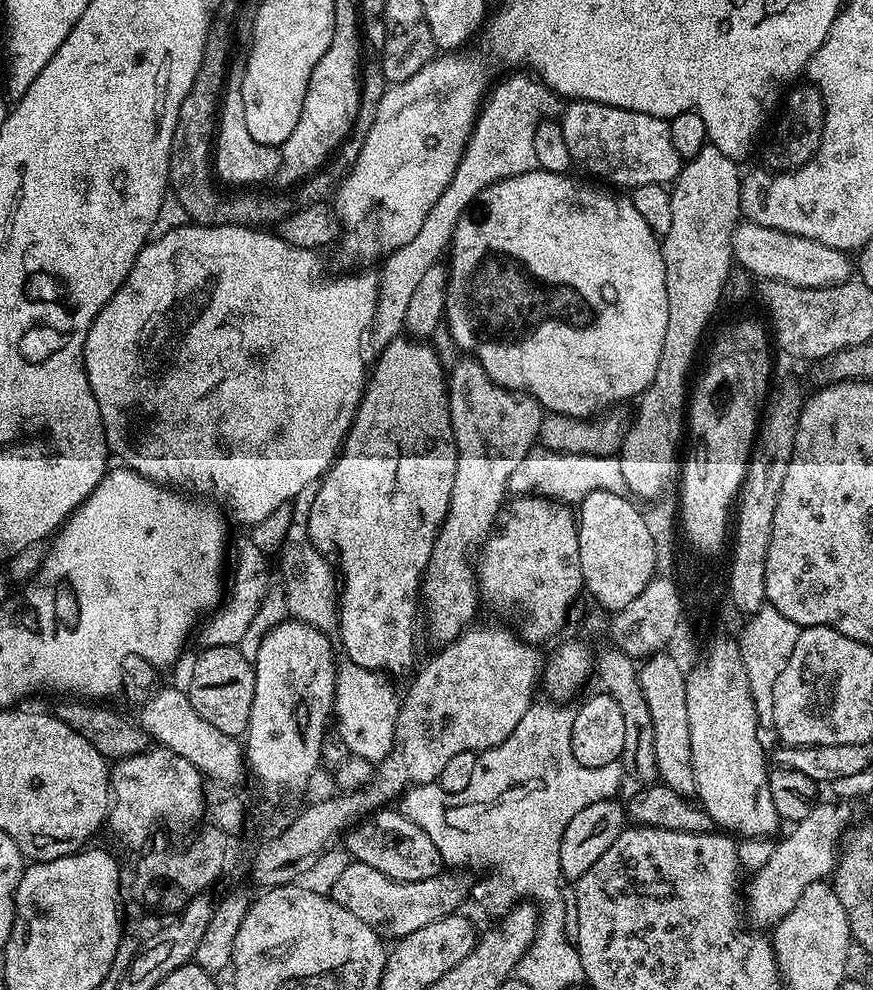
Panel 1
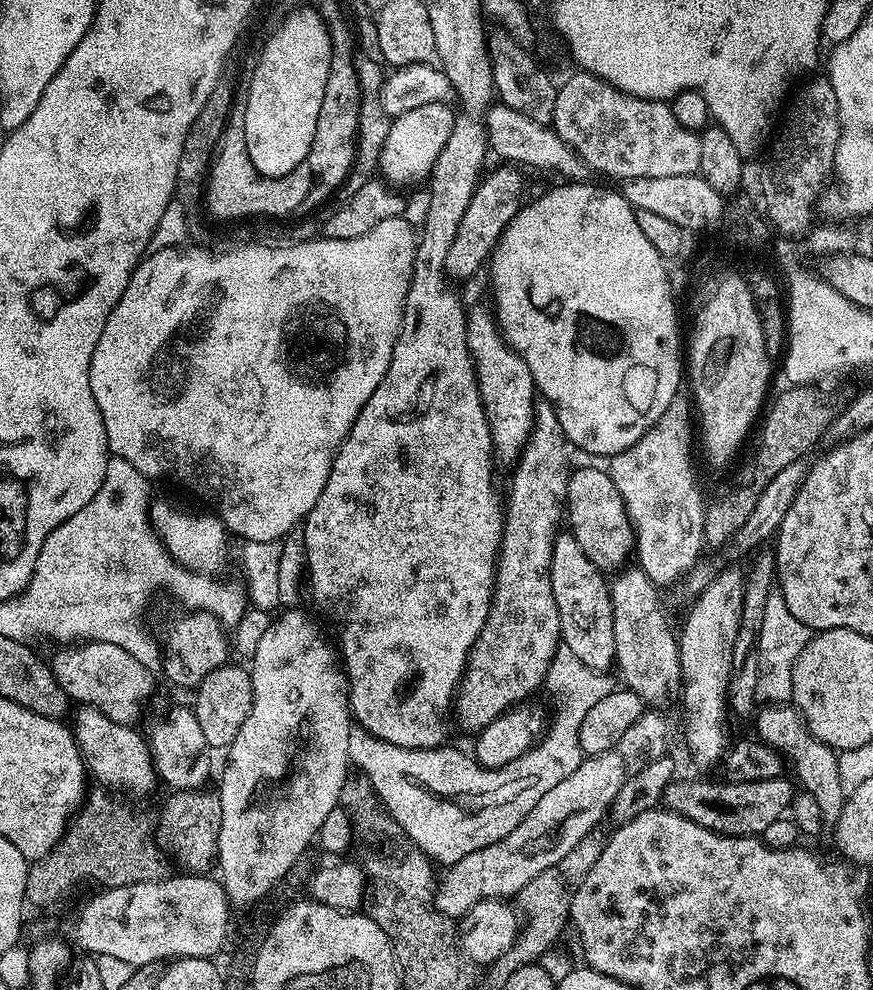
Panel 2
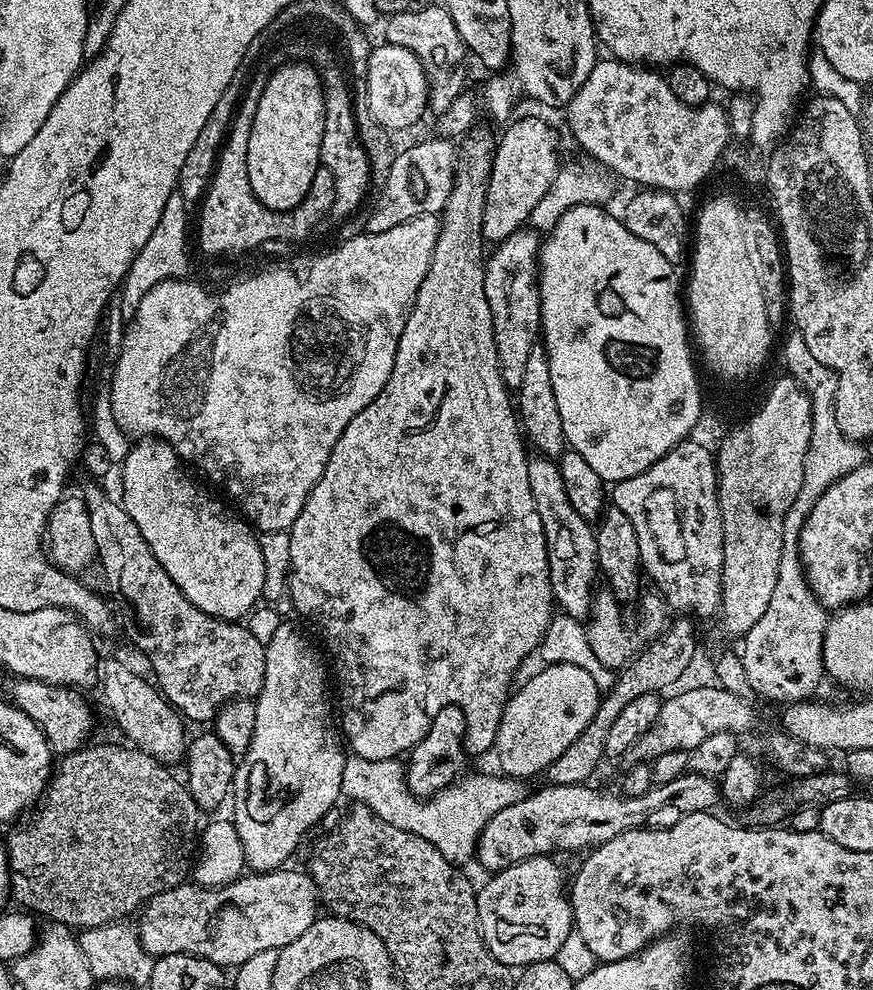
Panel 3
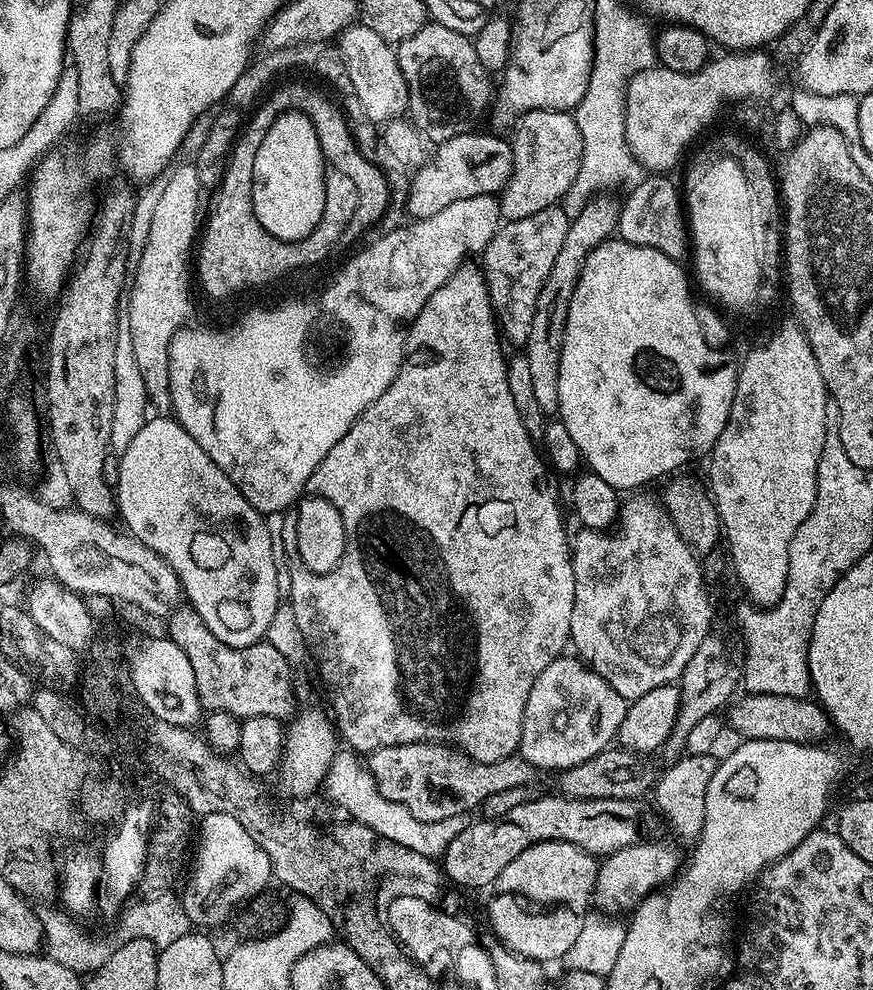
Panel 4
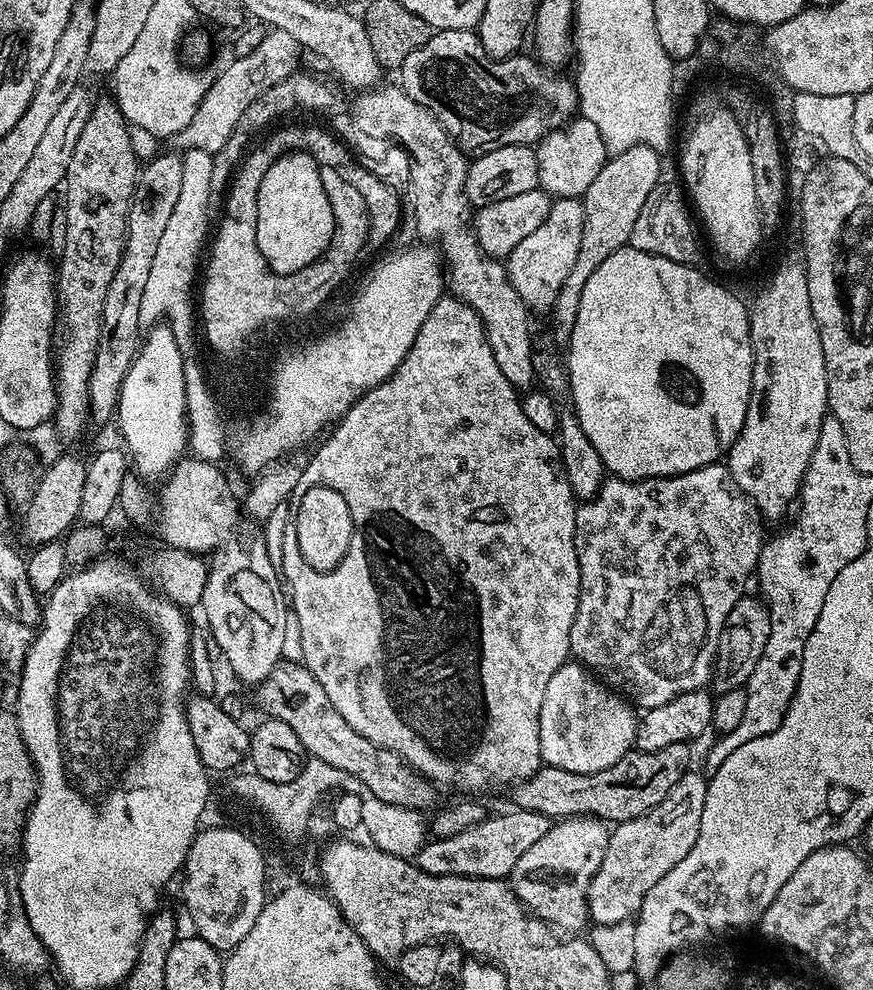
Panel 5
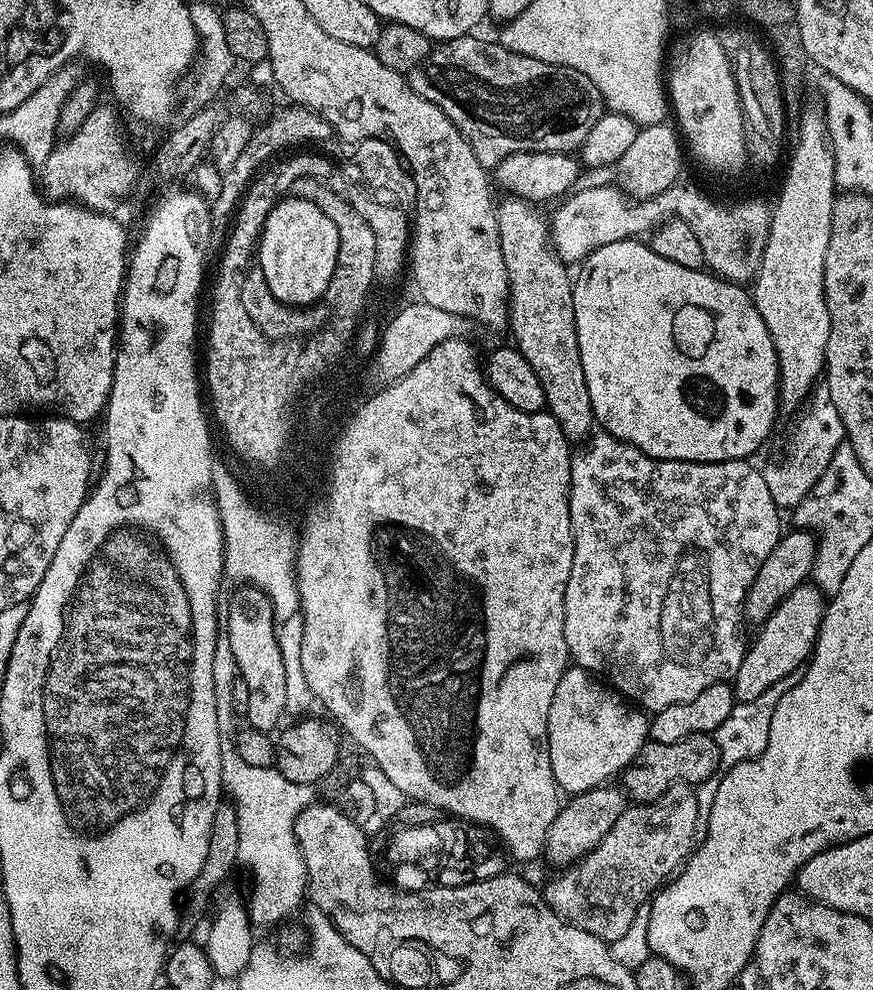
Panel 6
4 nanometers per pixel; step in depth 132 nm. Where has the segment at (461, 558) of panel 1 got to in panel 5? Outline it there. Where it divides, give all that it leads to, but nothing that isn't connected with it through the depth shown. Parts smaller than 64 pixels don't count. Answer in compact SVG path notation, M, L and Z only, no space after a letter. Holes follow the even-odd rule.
M576 198L553 199L548 216L536 230L531 231L506 258L508 281L514 286L518 298L529 313L544 313L551 309L554 298L560 293L570 266L578 258L578 246L582 242L584 206Z

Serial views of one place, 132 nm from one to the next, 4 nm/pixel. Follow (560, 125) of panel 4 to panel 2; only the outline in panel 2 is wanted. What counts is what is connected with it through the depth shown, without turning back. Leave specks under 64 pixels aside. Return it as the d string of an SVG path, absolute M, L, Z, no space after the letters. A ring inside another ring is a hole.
M516 166L502 167L506 168L496 168L492 173L489 171L481 179L470 200L470 206L466 208L466 214L463 215L458 234L454 238L454 246L450 246L448 255L446 272L453 281L468 280L483 264L485 267L489 263L492 250L500 240L500 235L520 212L522 201L525 199L523 198L524 176L520 173L523 171Z

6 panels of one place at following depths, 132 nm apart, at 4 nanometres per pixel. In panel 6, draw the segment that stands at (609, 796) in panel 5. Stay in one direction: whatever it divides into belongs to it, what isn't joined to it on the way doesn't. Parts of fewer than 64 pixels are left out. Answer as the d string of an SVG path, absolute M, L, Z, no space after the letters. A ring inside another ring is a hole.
M707 732L690 734L682 738L682 742L648 742L637 753L635 760L624 768L622 788L633 801L657 800L666 789L675 784L699 786L706 778L716 776L719 768L720 751L715 735Z

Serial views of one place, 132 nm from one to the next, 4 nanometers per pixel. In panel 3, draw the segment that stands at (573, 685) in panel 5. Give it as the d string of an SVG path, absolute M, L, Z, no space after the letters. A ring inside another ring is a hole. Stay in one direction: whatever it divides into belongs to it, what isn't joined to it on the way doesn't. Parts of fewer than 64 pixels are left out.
M568 663L549 664L541 667L541 671L530 677L518 690L509 697L499 722L498 734L493 744L494 757L500 766L499 771L513 779L529 779L528 776L540 775L548 767L559 761L565 751L588 728L597 714L602 699L601 689L594 678L580 666Z

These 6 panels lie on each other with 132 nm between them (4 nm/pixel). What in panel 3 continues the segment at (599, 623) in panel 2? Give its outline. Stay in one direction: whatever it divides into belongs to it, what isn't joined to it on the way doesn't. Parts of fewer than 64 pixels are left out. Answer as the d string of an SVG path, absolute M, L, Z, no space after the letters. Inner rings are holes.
M534 452L527 462L531 494L535 498L535 509L542 518L546 534L548 569L550 570L553 601L557 607L571 617L585 619L591 615L594 599L594 578L597 579L597 538L591 521L582 518L567 497L559 463L549 456Z

